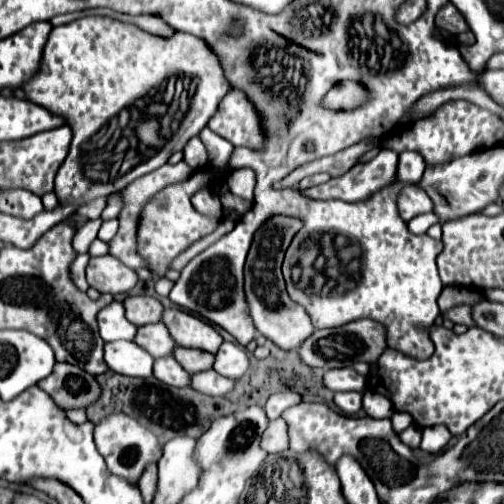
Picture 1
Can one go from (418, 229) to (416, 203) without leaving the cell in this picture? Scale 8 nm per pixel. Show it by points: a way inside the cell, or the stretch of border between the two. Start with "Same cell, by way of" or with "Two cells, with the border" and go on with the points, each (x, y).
Two cells, with the border (407, 222), (409, 222), (411, 219), (414, 219), (417, 215), (434, 212)

